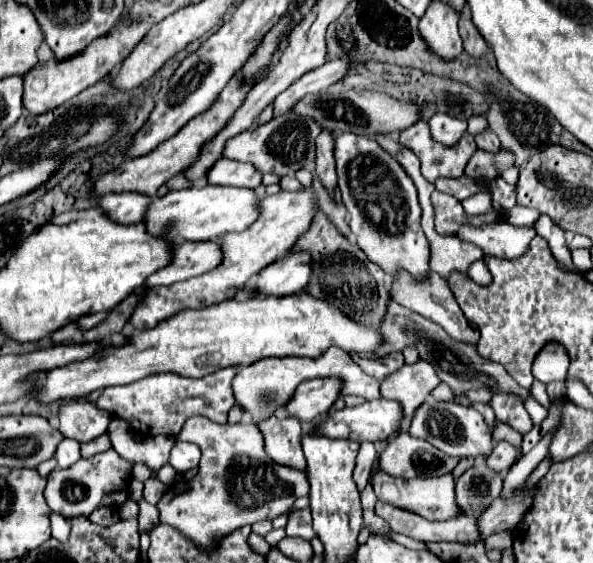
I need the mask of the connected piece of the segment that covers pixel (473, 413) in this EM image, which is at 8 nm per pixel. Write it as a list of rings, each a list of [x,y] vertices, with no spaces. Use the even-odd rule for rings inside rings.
[[[427,400],[425,404],[421,404],[421,408],[415,410],[415,416],[413,416],[407,432],[411,436],[417,436],[419,440],[429,440],[429,444],[447,452],[449,456],[459,456],[459,458],[481,456],[481,454],[489,454],[493,450],[489,428],[487,428],[483,416],[475,408],[467,408],[457,402]]]

